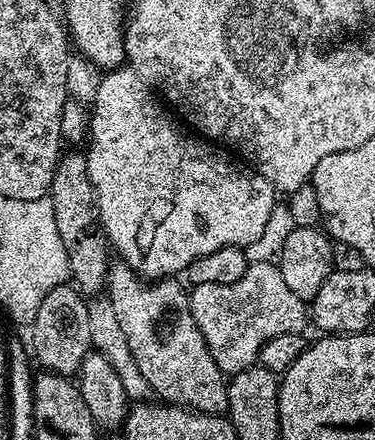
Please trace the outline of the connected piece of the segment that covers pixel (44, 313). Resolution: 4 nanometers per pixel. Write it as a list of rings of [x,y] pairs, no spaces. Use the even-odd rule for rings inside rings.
[[[72,283],[54,287],[54,291],[50,291],[46,299],[42,299],[42,307],[38,307],[38,315],[32,321],[30,332],[31,352],[36,361],[40,360],[39,368],[49,373],[57,373],[63,377],[79,374],[86,355],[93,352],[88,301]]]

